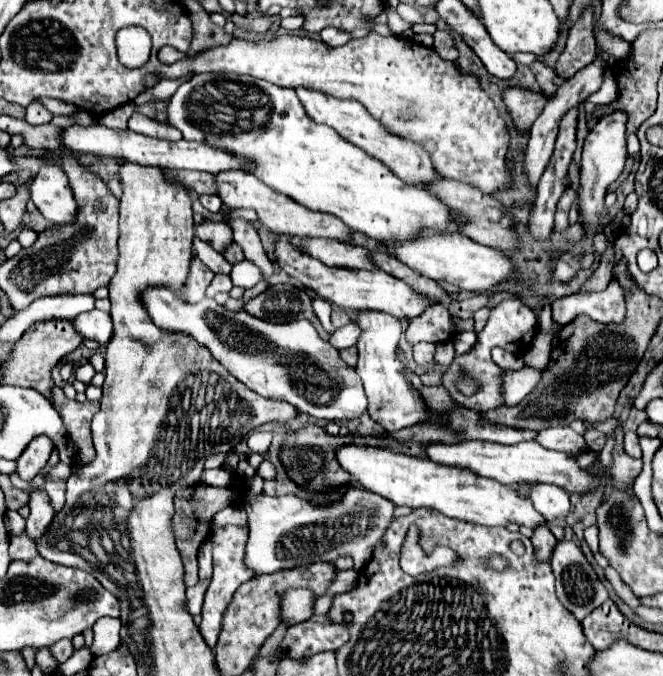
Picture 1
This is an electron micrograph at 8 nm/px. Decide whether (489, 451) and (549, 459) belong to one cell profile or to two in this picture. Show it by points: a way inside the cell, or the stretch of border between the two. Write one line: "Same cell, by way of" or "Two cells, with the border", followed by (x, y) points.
Same cell, by way of (527, 462)

